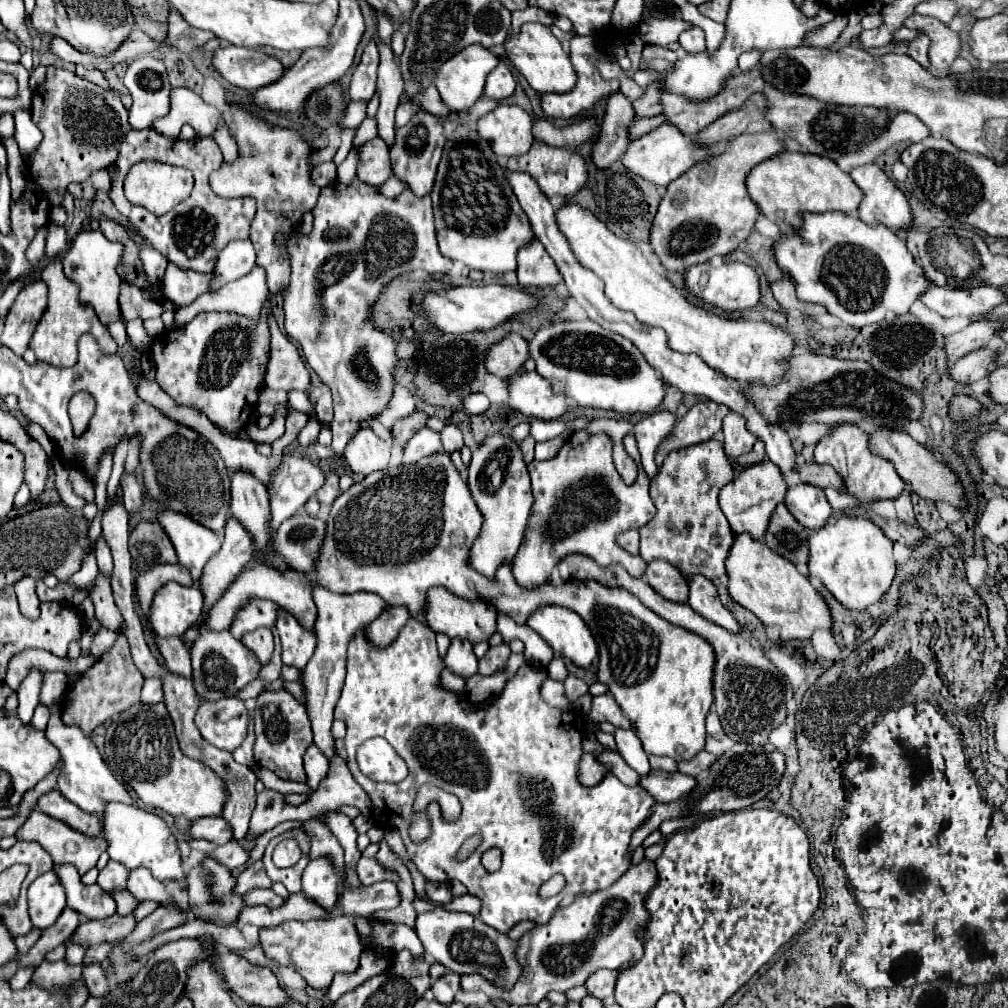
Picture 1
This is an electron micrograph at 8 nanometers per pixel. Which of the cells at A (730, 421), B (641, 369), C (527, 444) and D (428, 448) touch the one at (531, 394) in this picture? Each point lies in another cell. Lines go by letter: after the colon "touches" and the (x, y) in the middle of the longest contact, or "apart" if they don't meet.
A: apart
B: touches (552, 387)
C: apart
D: apart

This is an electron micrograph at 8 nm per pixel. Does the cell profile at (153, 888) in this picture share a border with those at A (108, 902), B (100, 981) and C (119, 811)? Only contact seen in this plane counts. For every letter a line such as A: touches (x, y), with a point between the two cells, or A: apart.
A: apart
B: apart
C: touches (150, 873)

